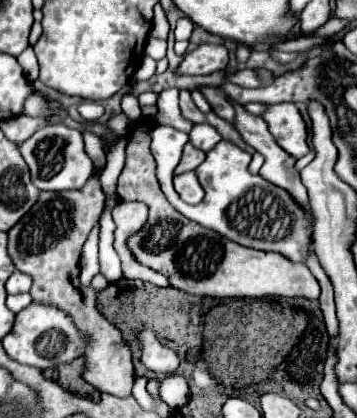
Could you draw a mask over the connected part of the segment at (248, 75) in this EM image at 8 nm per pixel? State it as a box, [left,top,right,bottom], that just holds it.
[225,70,261,88]

